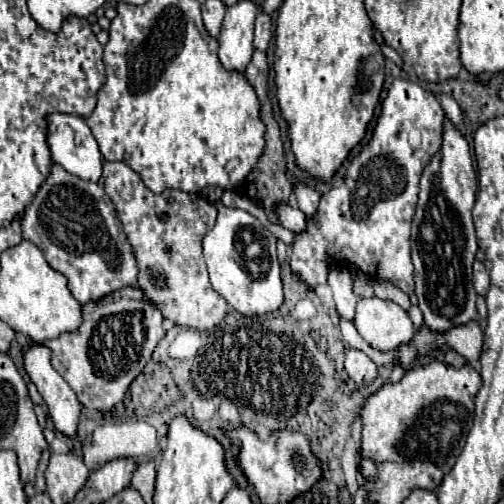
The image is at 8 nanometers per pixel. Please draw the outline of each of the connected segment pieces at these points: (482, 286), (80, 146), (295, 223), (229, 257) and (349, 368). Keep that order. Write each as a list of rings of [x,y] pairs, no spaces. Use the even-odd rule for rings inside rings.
[[[481,261],[473,263],[473,285],[479,295],[485,295],[489,289],[489,273]]]
[[[55,113],[49,117],[49,129],[47,129],[47,143],[51,149],[51,157],[57,165],[61,165],[67,173],[85,179],[85,181],[99,181],[101,177],[101,167],[103,167],[103,157],[97,147],[97,141],[87,127],[87,123],[81,117],[75,115],[65,115],[65,113]]]
[[[291,205],[279,207],[279,209],[277,209],[277,215],[279,215],[281,225],[283,225],[285,229],[293,231],[293,233],[303,233],[303,231],[307,229],[307,219],[305,219],[305,215],[303,215],[299,209],[291,207]]]
[[[217,205],[217,209],[217,223],[203,239],[203,255],[213,289],[241,315],[267,315],[271,311],[277,311],[285,303],[275,249],[277,237],[247,211],[227,209],[223,205]],[[245,233],[253,237],[253,245],[247,245],[247,241],[243,239]],[[255,241],[259,241],[259,249],[255,247]]]
[[[353,347],[345,353],[345,371],[357,385],[367,385],[377,377],[377,365],[363,351]]]

